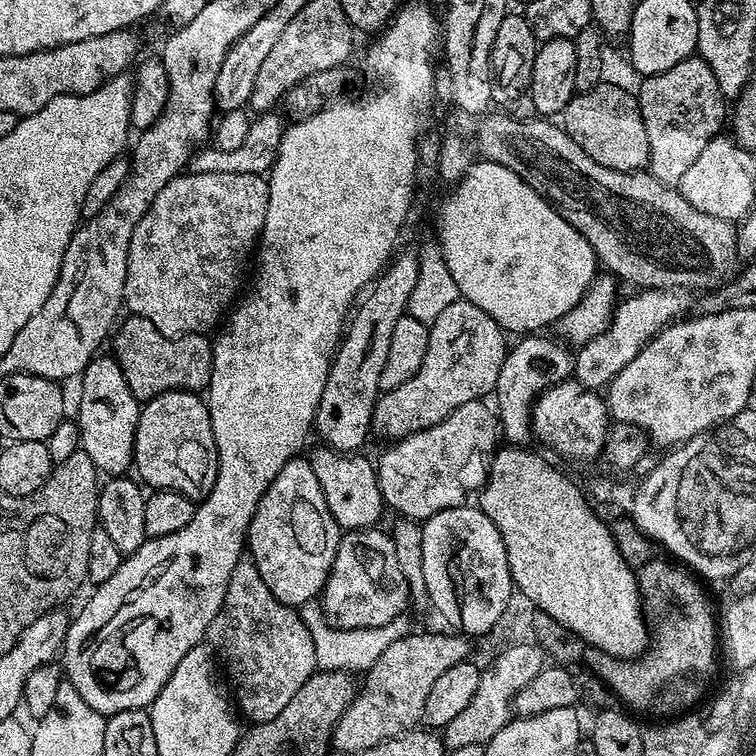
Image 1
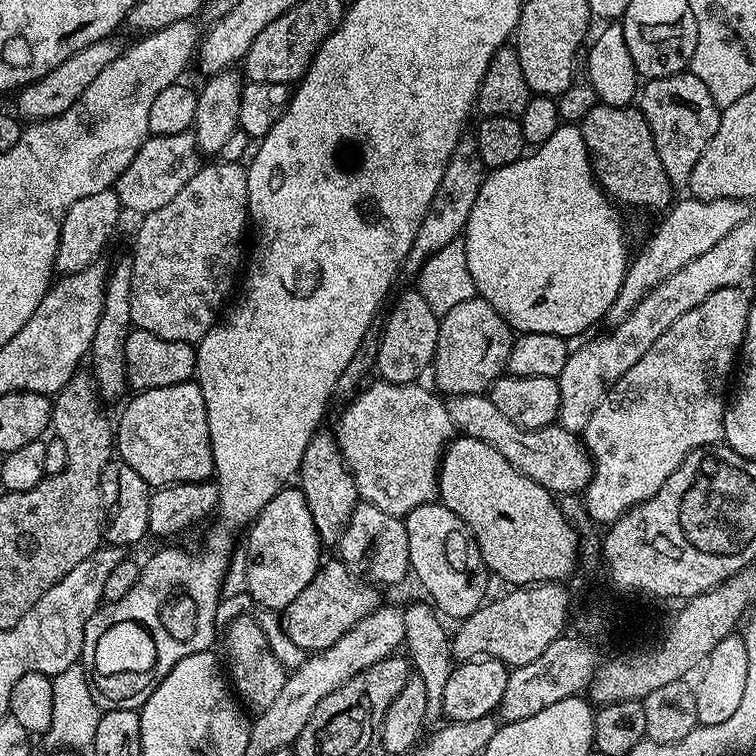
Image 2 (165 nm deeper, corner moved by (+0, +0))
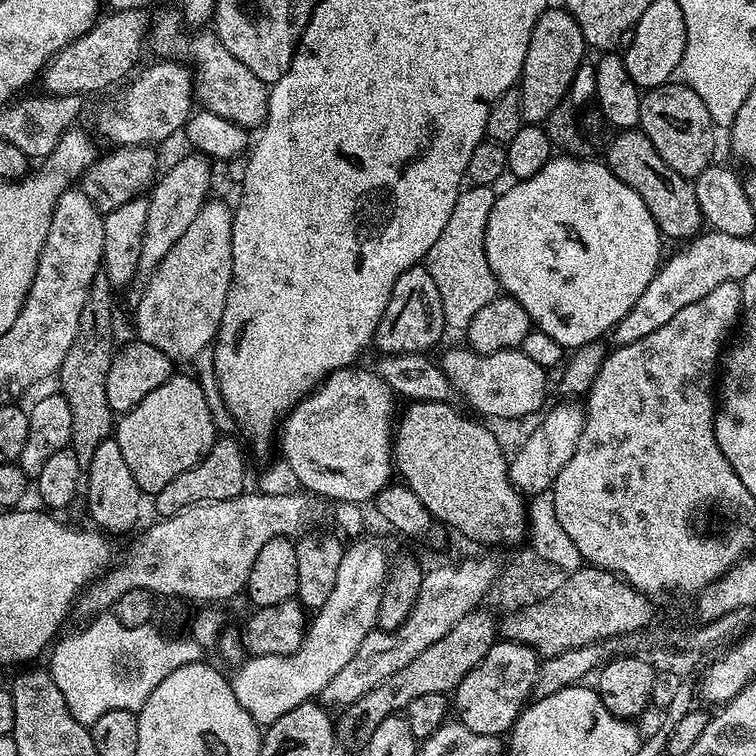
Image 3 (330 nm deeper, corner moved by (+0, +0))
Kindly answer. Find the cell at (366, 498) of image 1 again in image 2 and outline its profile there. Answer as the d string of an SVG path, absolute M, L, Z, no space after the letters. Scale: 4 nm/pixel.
M357 503L338 541L338 559L353 574L377 586L400 584L410 576L410 546L406 526L399 516L391 516L373 504Z

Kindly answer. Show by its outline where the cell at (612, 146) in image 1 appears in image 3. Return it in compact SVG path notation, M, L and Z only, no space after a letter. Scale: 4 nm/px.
M620 130L615 135L608 144L606 166L614 175L622 178L622 182L626 182L626 186L630 186L630 190L642 198L642 202L646 202L646 210L650 210L655 218L661 237L668 239L669 236L672 240L680 240L679 242L695 237L701 231L702 217L696 190L689 177L672 172L670 166L658 158L658 150L654 150L650 138L646 138L644 132Z

